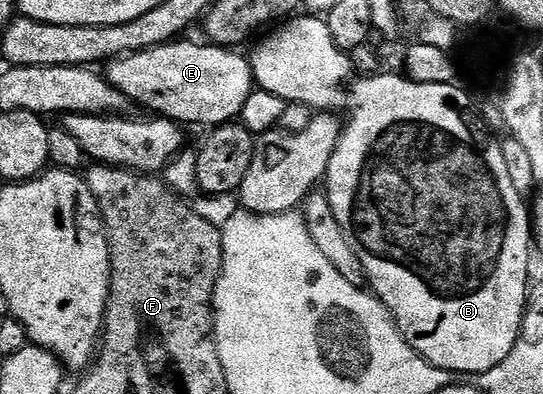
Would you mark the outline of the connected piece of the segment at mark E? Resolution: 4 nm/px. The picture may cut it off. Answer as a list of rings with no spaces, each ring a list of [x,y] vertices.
[[[177,38],[168,44],[154,46],[150,50],[132,52],[128,56],[121,56],[119,60],[109,60],[106,64],[108,80],[122,94],[126,94],[133,104],[141,104],[149,108],[149,113],[165,120],[174,120],[181,126],[188,124],[208,124],[207,126],[219,126],[231,124],[237,119],[246,106],[246,98],[254,91],[252,79],[252,61],[243,51],[222,48],[219,44],[203,42],[195,44],[189,38]]]

